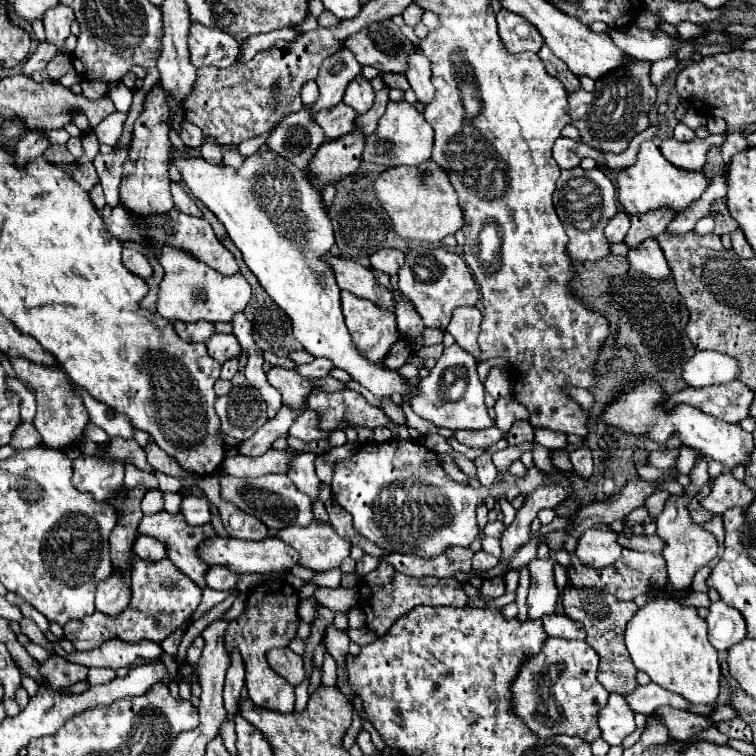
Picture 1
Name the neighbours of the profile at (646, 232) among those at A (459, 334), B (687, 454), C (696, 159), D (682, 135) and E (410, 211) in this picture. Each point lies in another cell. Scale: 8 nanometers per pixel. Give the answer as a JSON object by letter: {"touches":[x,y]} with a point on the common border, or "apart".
{"A":"apart","B":"apart","C":"apart","D":"apart","E":"apart"}

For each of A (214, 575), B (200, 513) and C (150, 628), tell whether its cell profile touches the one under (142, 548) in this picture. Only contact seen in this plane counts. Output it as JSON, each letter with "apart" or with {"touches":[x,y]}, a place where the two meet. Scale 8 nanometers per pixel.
{"A":"apart","B":"apart","C":{"touches":[151,560]}}

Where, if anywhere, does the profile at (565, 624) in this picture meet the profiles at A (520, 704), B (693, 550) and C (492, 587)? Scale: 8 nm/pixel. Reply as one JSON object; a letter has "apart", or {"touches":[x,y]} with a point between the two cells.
{"A":{"touches":[566,639]},"B":"apart","C":"apart"}

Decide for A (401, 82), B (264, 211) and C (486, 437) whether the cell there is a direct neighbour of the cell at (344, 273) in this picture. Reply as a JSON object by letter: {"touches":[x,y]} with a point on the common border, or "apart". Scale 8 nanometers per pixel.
{"A":"apart","B":{"touches":[330,267]},"C":"apart"}

